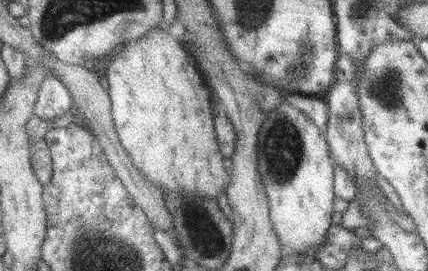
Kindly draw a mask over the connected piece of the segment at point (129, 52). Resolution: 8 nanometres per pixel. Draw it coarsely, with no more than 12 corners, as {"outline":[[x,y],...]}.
{"outline":[[165,25],[108,67],[119,140],[165,193],[219,199],[206,79]]}

